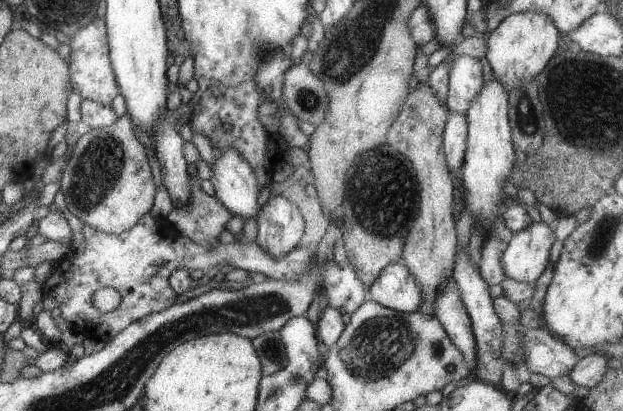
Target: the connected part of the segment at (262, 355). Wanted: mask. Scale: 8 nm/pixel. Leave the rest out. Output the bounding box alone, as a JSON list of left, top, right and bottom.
[251,332,286,376]

